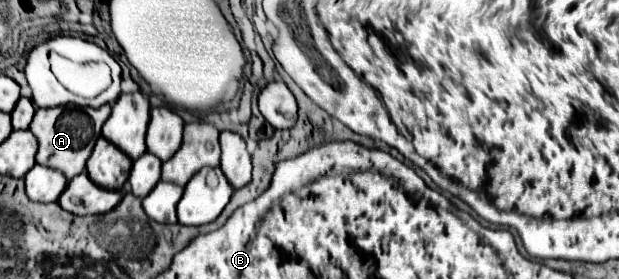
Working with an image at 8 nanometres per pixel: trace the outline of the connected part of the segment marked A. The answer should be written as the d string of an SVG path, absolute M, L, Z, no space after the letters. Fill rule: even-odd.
M56 107L56 109L36 109L34 119L30 123L30 131L38 139L38 153L36 163L44 167L52 167L56 171L62 171L66 179L72 179L74 175L82 173L86 167L86 159L90 157L94 149L94 141L98 139L90 115L80 107Z

